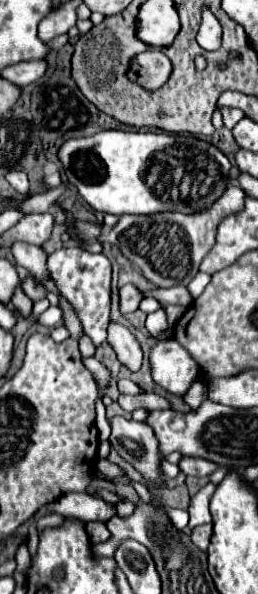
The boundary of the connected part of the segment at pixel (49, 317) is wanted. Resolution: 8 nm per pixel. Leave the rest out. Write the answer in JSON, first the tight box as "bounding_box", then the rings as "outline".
{"bounding_box":[37,306,63,326],"outline":[[[49,306],[43,314],[37,316],[37,322],[43,324],[43,326],[57,326],[59,320],[61,320],[61,316],[63,316],[63,310],[61,310],[61,308]]]}

